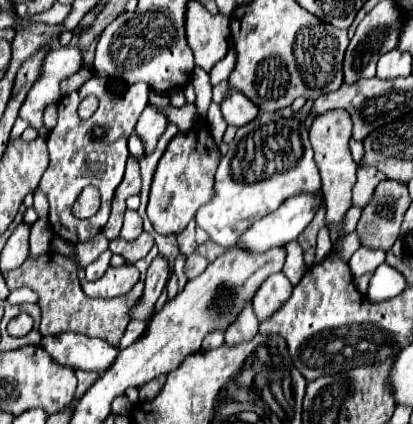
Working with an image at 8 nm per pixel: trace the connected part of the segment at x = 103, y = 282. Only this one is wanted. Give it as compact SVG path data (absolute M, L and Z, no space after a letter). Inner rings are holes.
M133 264L121 266L121 268L113 268L111 266L95 282L86 280L83 268L78 268L78 274L83 291L92 298L115 298L115 296L121 296L121 294L129 292L133 288L133 284L139 280L139 270Z

